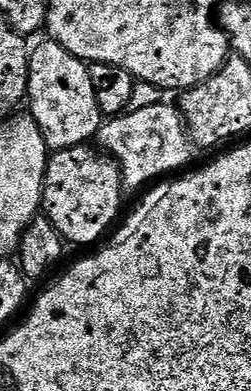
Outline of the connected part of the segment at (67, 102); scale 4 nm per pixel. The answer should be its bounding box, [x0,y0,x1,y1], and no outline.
[26,38,105,150]

